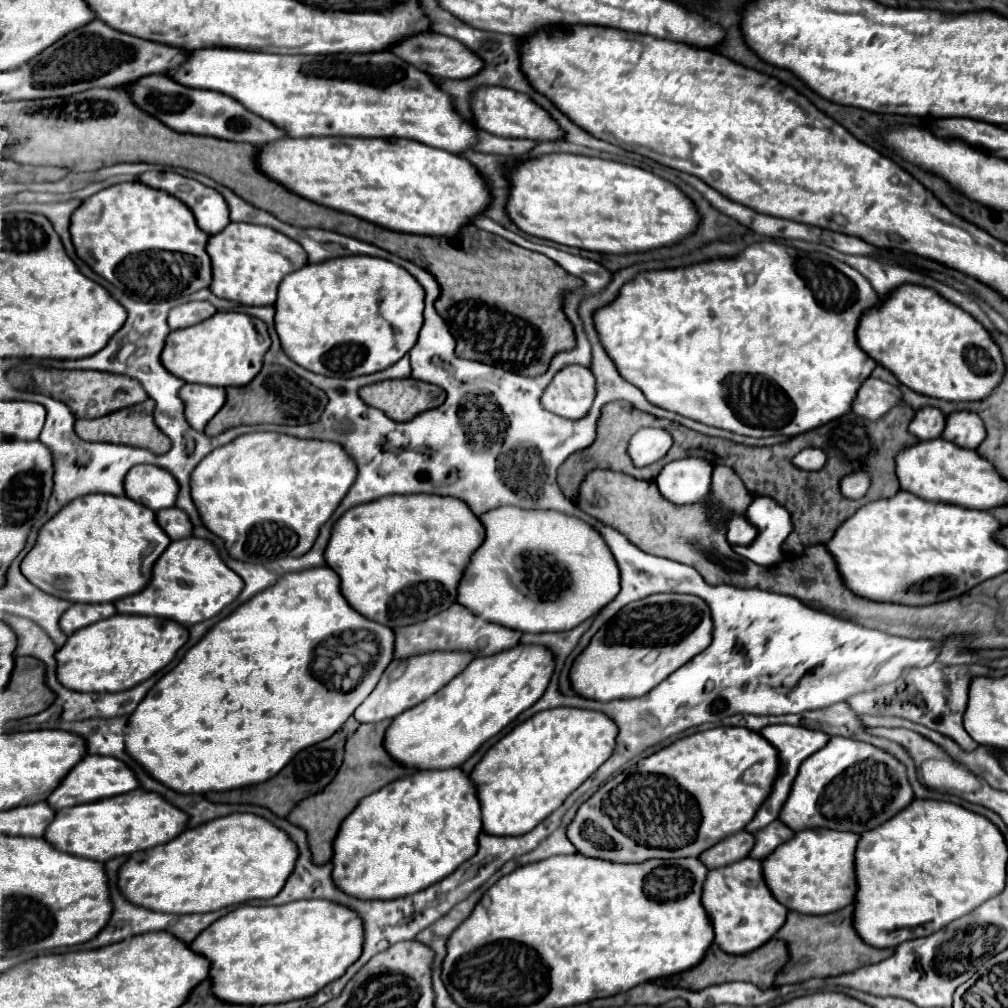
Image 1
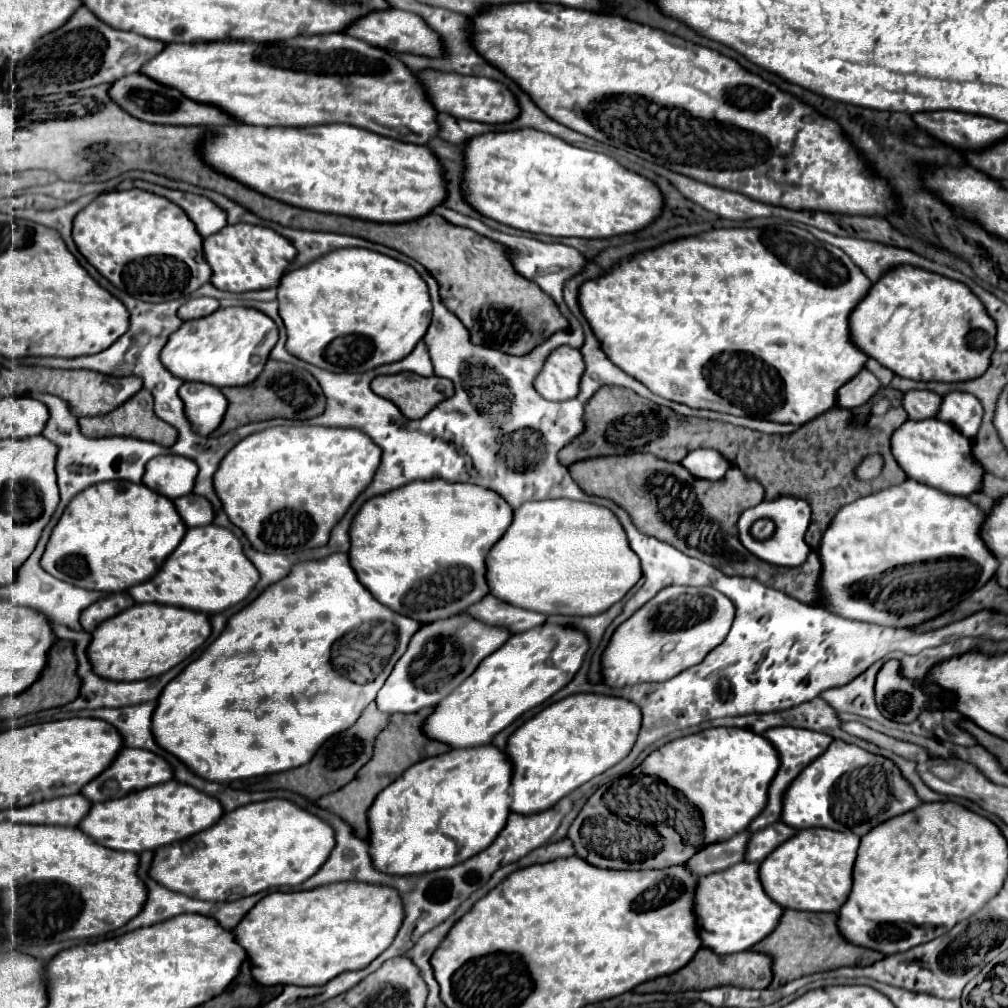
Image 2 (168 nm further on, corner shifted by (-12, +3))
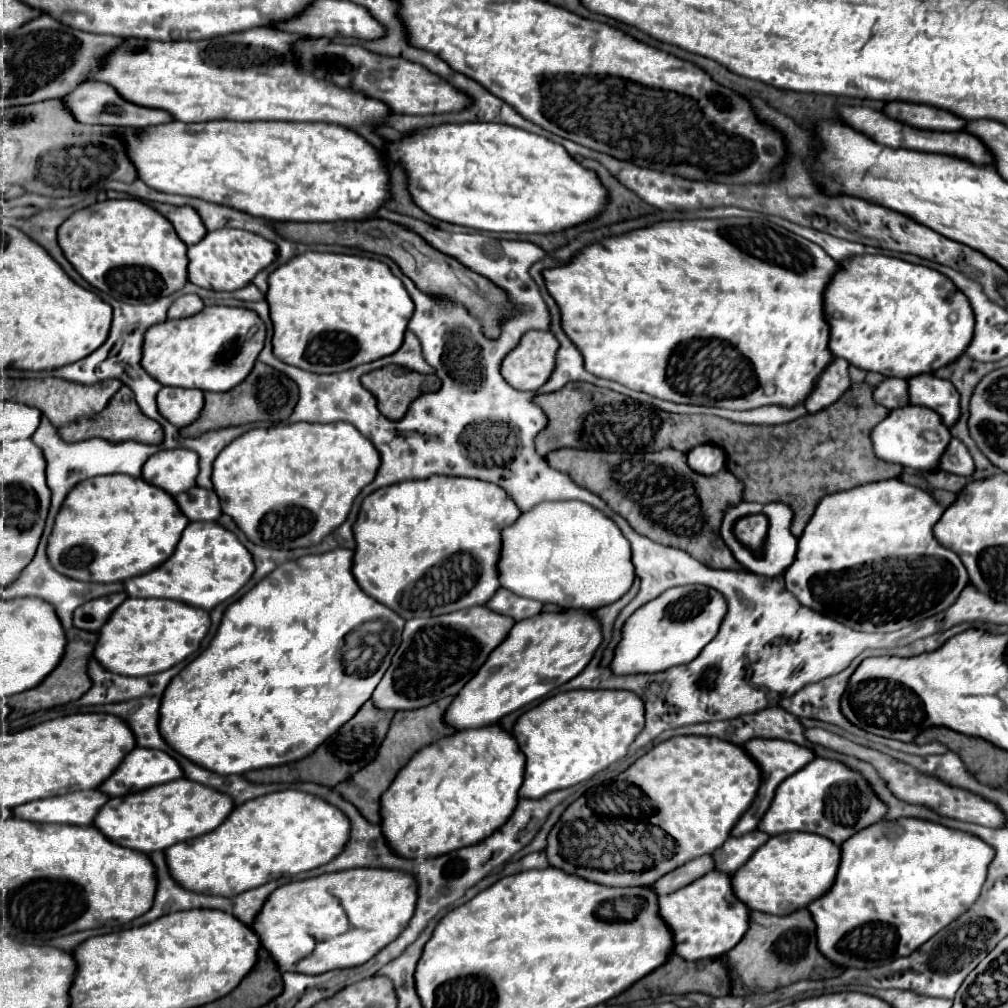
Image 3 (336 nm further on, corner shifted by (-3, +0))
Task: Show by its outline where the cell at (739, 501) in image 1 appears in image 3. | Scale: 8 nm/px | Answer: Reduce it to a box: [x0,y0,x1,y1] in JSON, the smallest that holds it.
[547,449,745,569]

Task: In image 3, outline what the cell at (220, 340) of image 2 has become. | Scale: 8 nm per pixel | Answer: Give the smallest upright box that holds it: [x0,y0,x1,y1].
[141,307,265,391]

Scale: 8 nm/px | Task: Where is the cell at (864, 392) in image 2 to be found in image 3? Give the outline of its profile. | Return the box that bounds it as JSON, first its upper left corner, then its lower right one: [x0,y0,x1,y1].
[805,359,851,413]

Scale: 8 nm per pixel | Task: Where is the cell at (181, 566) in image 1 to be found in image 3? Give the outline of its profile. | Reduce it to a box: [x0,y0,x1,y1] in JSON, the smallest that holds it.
[125,521,255,611]

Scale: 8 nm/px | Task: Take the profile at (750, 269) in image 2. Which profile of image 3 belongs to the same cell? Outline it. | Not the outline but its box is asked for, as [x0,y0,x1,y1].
[543,219,839,411]

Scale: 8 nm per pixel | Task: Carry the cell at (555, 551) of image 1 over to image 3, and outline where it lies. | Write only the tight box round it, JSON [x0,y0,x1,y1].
[499,501,635,611]

